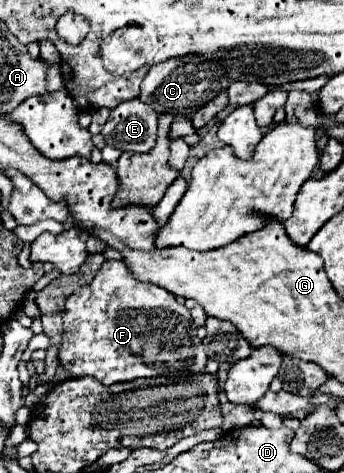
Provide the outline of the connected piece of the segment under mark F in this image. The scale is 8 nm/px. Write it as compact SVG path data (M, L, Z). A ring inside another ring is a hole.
M105 261L95 279L67 299L63 321L65 321L65 333L59 351L61 365L73 377L91 375L103 385L133 381L139 377L189 377L203 373L209 359L197 337L197 327L187 307L177 303L175 295L169 293L167 289L153 283L137 281L123 261ZM147 335L153 339L159 337L159 345L147 347L145 345Z

